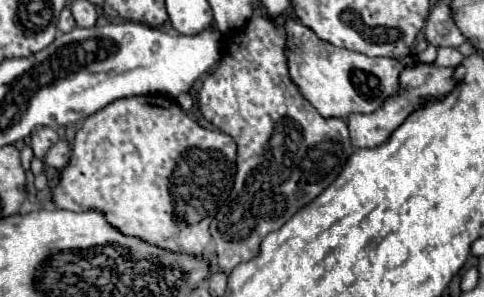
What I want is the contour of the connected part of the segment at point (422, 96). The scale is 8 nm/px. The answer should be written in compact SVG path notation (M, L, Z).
M421 62L411 66L411 68L405 68L401 72L401 92L397 96L387 98L383 102L383 106L377 108L375 112L371 112L371 114L351 114L347 118L353 148L375 148L375 146L387 142L391 132L399 124L403 124L403 120L413 110L423 106L423 102L429 100L429 98L443 98L445 94L449 94L453 90L453 86L455 86L453 68L437 68L435 64L421 64Z

